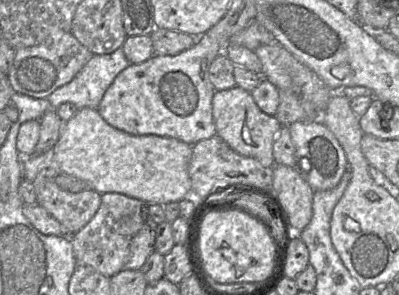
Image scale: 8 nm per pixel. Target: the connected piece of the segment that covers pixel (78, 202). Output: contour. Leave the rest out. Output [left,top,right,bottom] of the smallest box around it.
[34,179,101,236]

